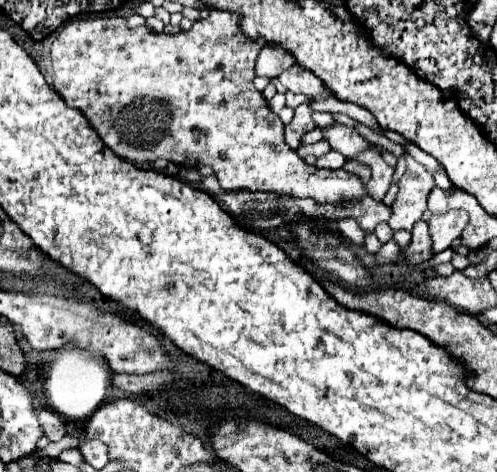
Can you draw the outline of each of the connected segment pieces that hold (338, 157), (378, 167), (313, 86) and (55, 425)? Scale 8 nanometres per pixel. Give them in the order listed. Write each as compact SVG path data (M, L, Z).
M330 150L328 154L324 154L324 156L320 156L320 158L316 160L318 168L330 168L330 170L334 170L334 168L342 168L344 162L346 162L346 158L344 158L342 154L338 154L336 150Z
M370 150L370 152L362 152L362 156L354 156L354 160L358 162L364 162L372 168L372 178L370 178L370 192L374 192L374 198L376 200L382 200L386 190L390 188L392 184L392 176L394 176L394 168L376 152L376 150Z
M296 64L292 68L288 68L286 72L282 72L282 76L278 76L278 80L296 94L306 94L310 96L314 102L326 100L330 96L330 90L312 74L306 72L306 68L298 68Z
M38 408L38 418L42 420L42 424L44 424L44 432L46 432L46 436L48 436L50 442L58 442L58 440L66 434L62 420L60 420L58 414L54 414L52 410Z

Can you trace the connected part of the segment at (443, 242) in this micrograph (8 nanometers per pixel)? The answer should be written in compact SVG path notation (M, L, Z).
M448 210L444 214L434 214L428 224L430 224L434 252L442 252L442 250L450 248L452 240L460 238L462 230L468 224L468 212L464 212L464 210Z

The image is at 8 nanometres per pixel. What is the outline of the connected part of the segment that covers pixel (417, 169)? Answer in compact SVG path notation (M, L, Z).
M405 153L406 172L398 182L398 194L392 204L392 218L388 220L392 230L412 230L414 222L422 218L426 210L426 198L434 188L434 176L426 166Z

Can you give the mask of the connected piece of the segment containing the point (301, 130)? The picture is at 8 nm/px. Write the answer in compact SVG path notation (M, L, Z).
M310 103L300 104L296 110L294 110L294 118L292 122L286 126L286 136L288 138L294 138L298 140L302 134L306 134L308 130L314 128L314 122L312 122L312 108Z

